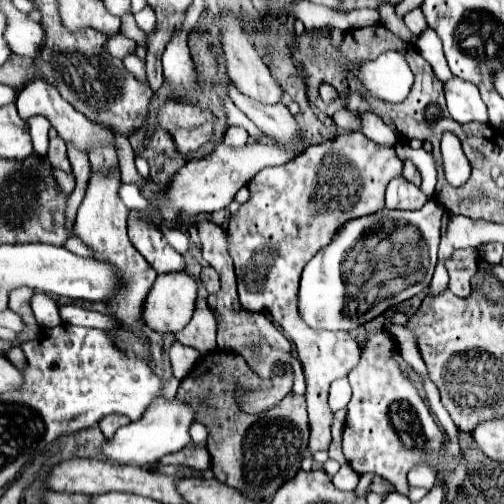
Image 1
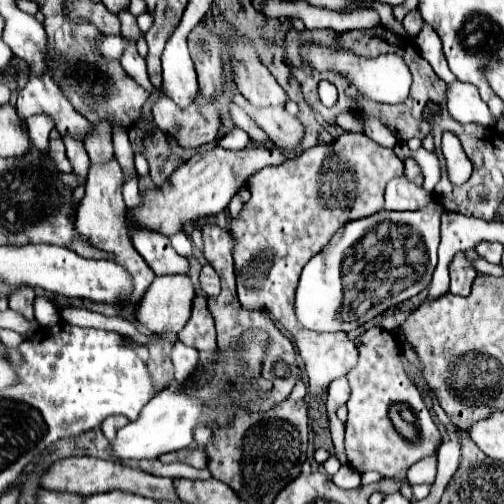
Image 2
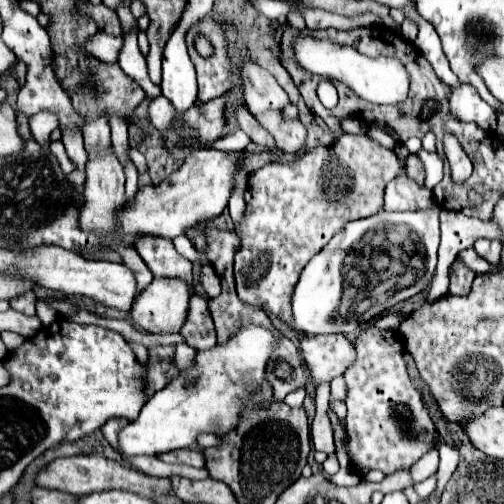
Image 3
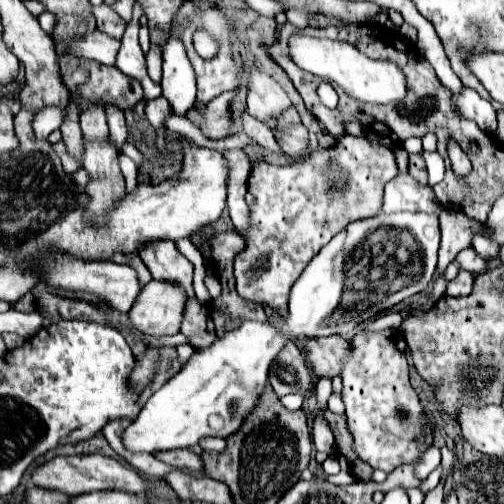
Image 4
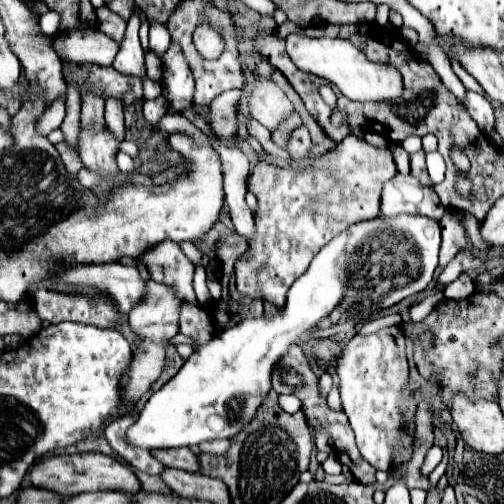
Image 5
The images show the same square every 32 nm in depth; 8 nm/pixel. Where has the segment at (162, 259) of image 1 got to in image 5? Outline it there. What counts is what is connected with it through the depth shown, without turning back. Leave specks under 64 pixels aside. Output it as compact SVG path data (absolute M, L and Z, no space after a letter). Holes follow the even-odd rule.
M162 242L152 248L152 252L146 252L142 258L148 264L154 282L172 288L182 302L198 304L192 288L194 264L176 242Z

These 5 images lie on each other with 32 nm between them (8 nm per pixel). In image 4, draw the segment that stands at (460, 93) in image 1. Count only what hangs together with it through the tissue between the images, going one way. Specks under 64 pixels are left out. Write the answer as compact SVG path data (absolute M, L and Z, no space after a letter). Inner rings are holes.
M464 88L460 96L454 96L454 104L468 120L474 120L480 128L484 128L484 132L496 132L496 110L478 92Z

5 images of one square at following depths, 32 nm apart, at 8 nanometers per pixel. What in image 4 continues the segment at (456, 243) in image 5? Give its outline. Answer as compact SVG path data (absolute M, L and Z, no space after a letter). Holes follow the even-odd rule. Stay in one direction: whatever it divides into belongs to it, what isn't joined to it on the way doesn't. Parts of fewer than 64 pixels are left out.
M444 210L440 214L440 230L442 230L442 244L440 244L440 258L438 268L446 268L460 250L468 248L472 242L472 232L484 234L484 224L478 220L468 218L456 210Z

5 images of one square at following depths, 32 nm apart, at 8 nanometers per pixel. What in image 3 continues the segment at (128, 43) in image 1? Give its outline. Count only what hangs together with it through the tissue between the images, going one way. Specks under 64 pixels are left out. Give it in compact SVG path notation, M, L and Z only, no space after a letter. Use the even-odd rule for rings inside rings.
M96 32L88 38L88 42L82 46L82 52L90 58L98 58L100 62L114 64L118 58L118 52L122 48L122 38L112 38L108 34Z

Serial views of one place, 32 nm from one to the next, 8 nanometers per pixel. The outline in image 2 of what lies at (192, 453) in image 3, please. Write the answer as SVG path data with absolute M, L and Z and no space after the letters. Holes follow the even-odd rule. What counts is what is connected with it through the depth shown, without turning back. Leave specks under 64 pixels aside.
M182 448L180 452L170 452L168 456L160 456L162 462L184 462L194 468L206 468L206 452L202 448Z

